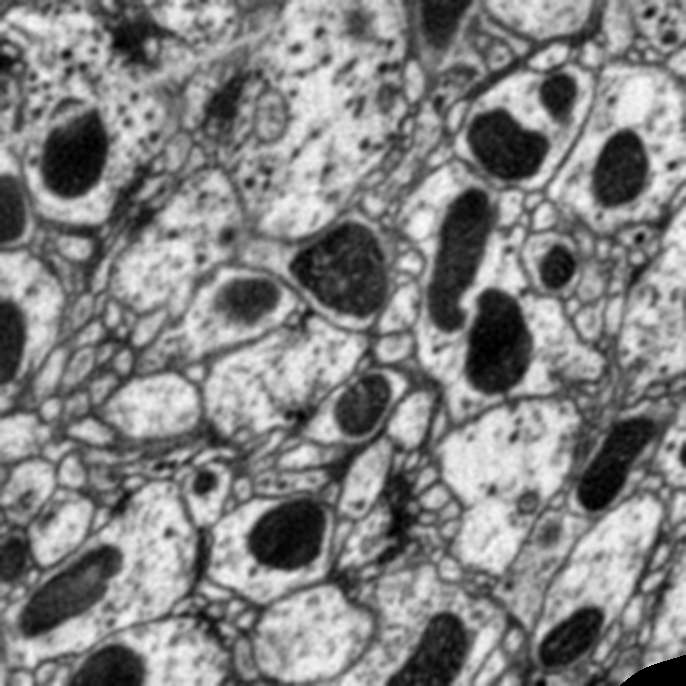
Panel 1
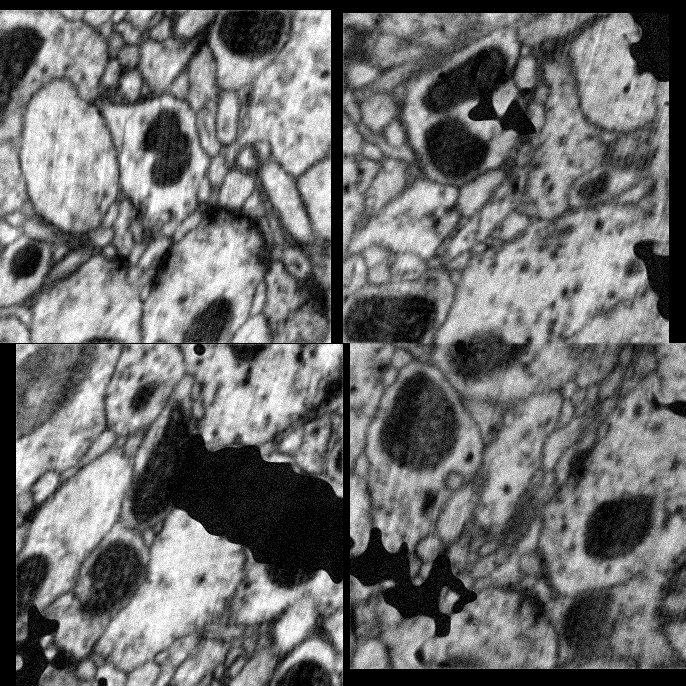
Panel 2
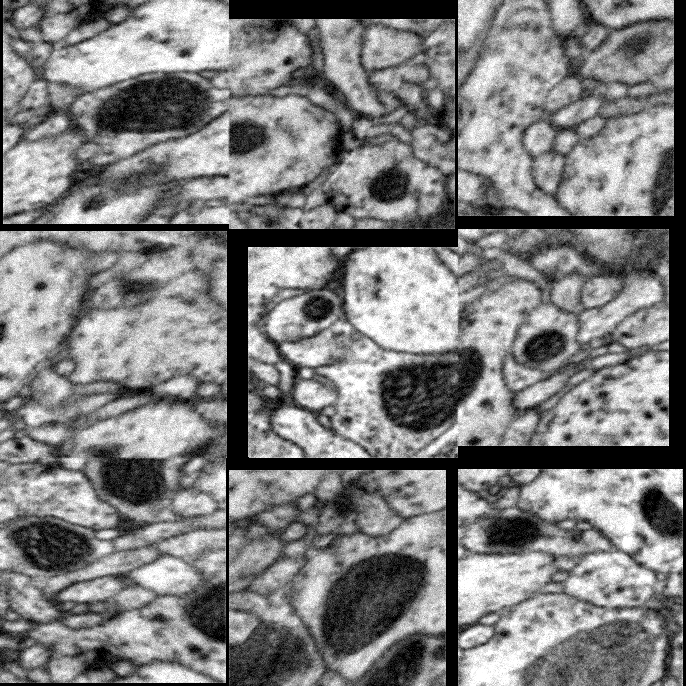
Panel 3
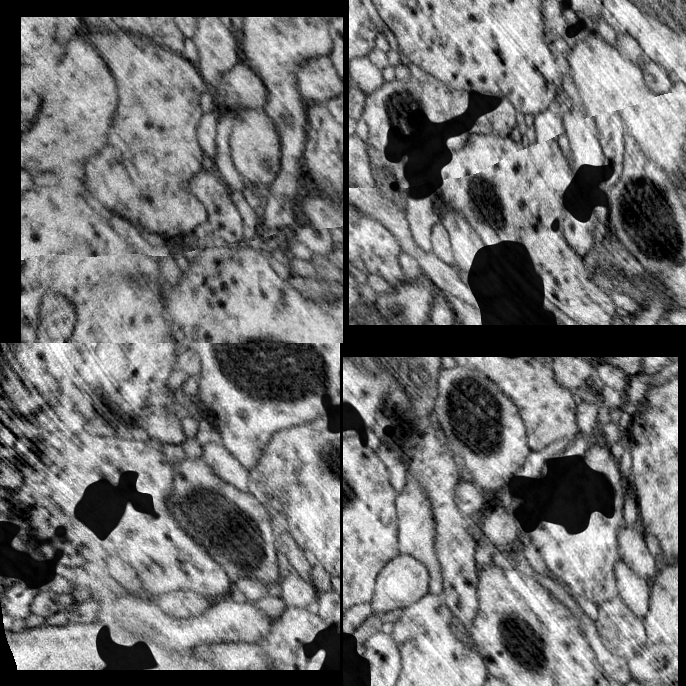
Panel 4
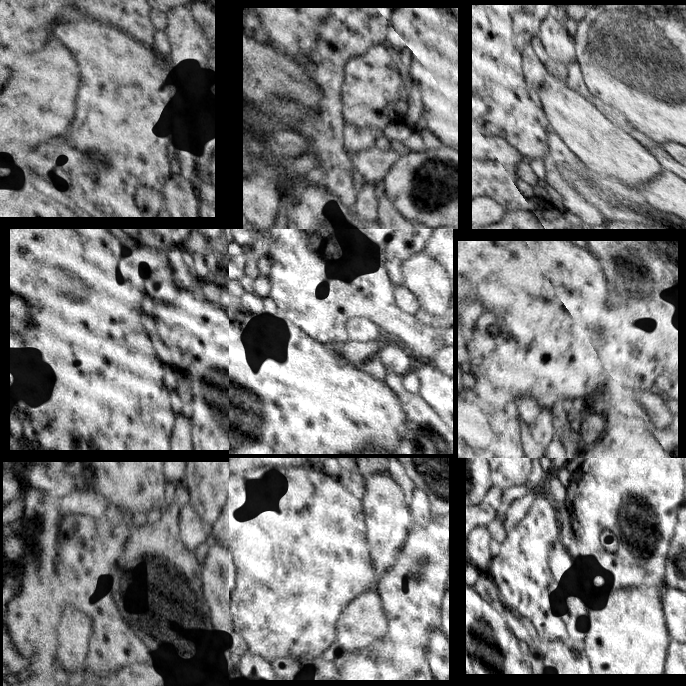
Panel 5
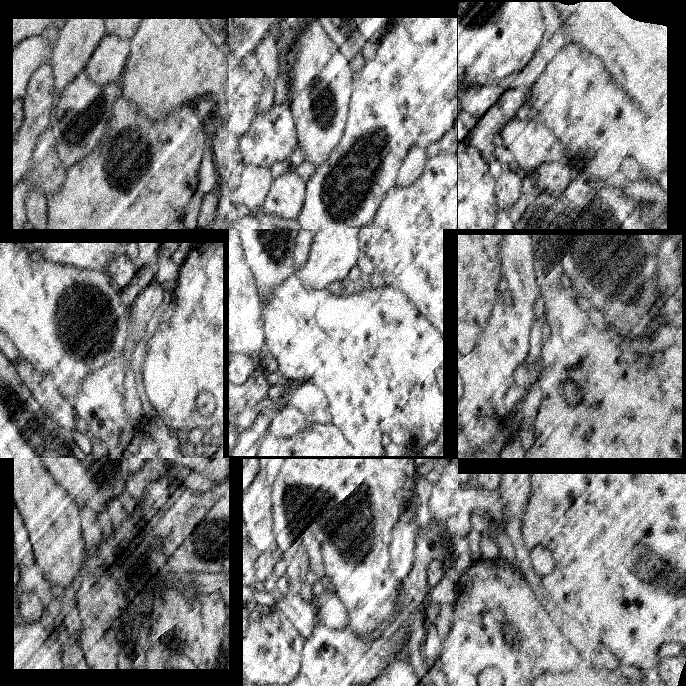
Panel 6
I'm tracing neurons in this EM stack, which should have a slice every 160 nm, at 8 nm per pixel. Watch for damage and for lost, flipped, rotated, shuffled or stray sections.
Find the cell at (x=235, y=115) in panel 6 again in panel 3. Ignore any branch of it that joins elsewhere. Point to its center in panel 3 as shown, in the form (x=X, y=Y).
(x=315, y=223)

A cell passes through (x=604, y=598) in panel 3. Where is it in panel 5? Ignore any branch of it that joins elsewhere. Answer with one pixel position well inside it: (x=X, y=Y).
(x=558, y=43)

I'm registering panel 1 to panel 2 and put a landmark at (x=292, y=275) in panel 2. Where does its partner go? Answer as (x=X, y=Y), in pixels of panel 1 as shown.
(x=112, y=475)

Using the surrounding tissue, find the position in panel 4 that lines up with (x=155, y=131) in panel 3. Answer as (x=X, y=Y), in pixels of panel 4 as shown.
(x=677, y=216)

